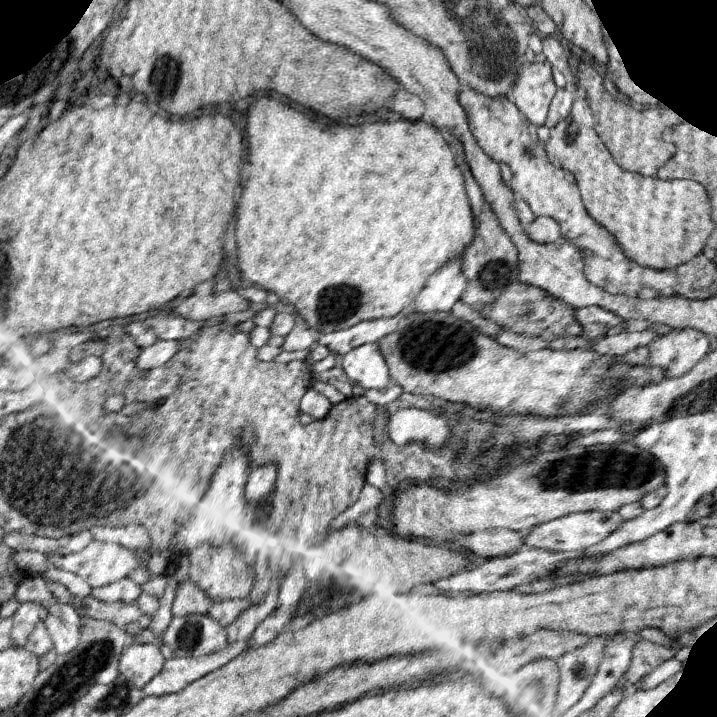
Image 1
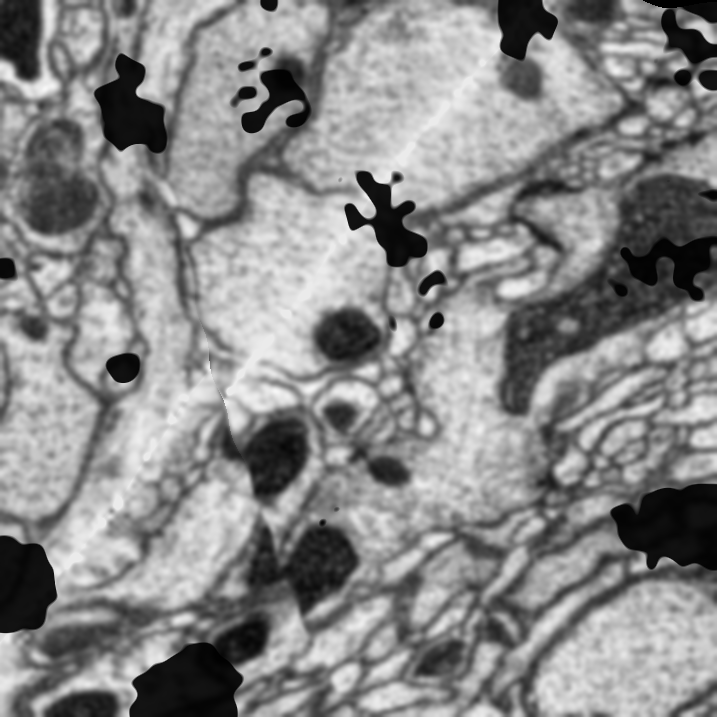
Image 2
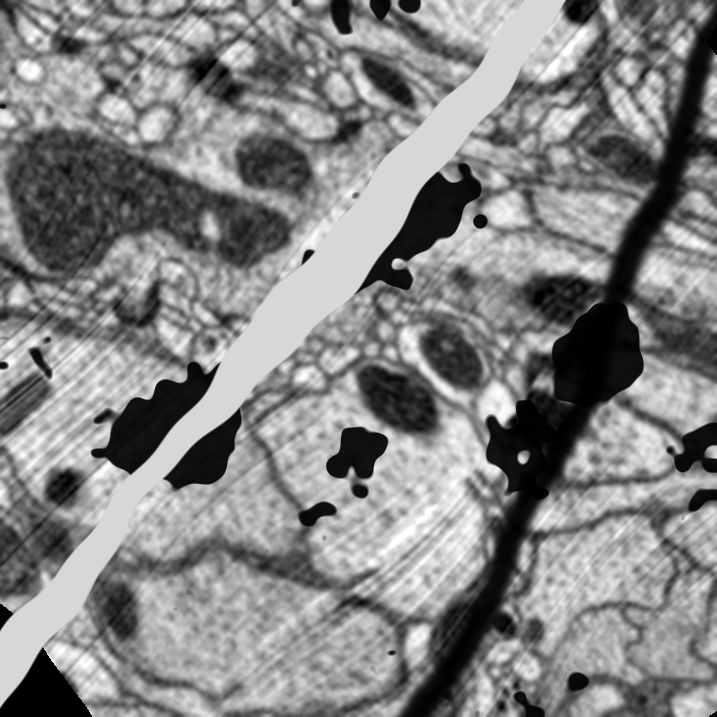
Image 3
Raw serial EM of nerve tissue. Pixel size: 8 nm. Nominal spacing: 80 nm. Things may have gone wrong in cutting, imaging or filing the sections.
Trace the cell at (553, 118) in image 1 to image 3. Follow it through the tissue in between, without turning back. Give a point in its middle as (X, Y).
(528, 666)

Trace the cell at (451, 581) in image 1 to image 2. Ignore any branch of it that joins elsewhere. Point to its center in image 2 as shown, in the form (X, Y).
(390, 669)

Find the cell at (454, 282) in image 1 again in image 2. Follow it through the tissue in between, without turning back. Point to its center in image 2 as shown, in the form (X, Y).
(262, 398)

